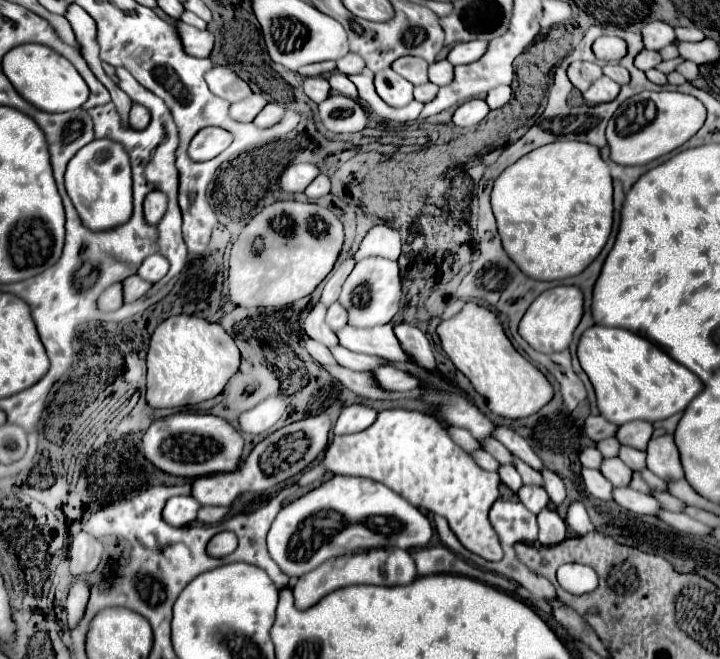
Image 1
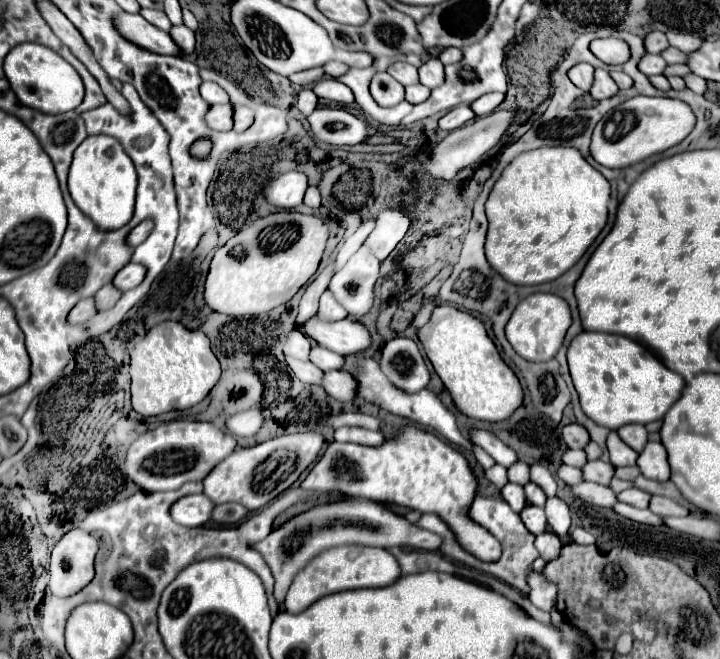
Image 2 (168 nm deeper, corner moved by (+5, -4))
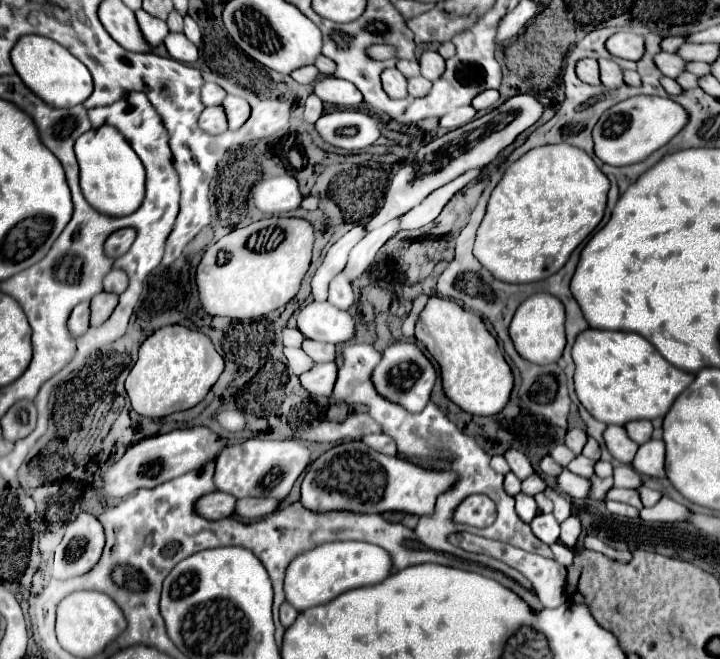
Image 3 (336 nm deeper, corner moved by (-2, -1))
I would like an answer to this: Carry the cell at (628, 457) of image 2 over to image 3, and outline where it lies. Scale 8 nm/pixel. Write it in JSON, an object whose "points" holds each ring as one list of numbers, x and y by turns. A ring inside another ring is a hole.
{"points":[[608,425,608,429,604,431,604,439,614,459,618,459,620,463,632,463,632,457,636,455,638,445,626,435,624,427]]}

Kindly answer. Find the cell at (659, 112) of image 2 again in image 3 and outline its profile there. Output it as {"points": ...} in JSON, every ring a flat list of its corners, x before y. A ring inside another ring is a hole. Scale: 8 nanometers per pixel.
{"points":[[652,95,630,97,604,111,604,115,598,119,592,133,594,153,600,161,616,167,640,163,678,135,684,125,688,125,688,111,680,103]]}

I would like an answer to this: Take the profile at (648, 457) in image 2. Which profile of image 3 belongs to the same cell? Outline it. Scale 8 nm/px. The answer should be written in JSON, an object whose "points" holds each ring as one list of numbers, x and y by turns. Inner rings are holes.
{"points":[[648,441,644,445,640,445,632,465,640,475,648,475,648,477,666,477,666,447,664,441]]}

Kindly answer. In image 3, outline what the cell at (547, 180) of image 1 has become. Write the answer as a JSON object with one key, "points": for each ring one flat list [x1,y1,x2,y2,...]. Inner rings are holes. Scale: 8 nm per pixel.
{"points":[[560,143,530,149,516,163,512,163,500,183,494,187,488,211,476,235,476,259,500,281,506,283,534,283,560,271,570,259,572,251,598,227,604,217,610,181,596,167,586,151]]}

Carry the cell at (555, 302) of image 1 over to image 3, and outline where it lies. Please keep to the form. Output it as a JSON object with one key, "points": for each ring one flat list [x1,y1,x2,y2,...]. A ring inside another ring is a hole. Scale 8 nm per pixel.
{"points":[[550,293,530,295,520,305,520,309,516,309,514,319,510,323,510,337,514,341,516,351,524,359,528,359,530,363,536,363,536,365,556,363,564,351,564,345,566,345,564,321,566,321,566,311,564,311,564,305,558,297,554,297]]}

